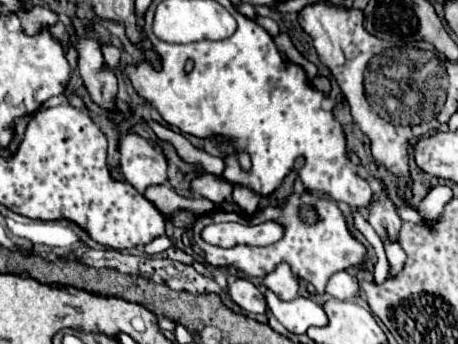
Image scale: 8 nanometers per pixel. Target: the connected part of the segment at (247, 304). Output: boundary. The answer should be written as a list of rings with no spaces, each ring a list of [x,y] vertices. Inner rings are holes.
[[[237,277],[229,283],[229,295],[239,307],[243,307],[249,313],[265,313],[267,311],[267,303],[265,303],[261,289],[255,287],[245,277]]]

